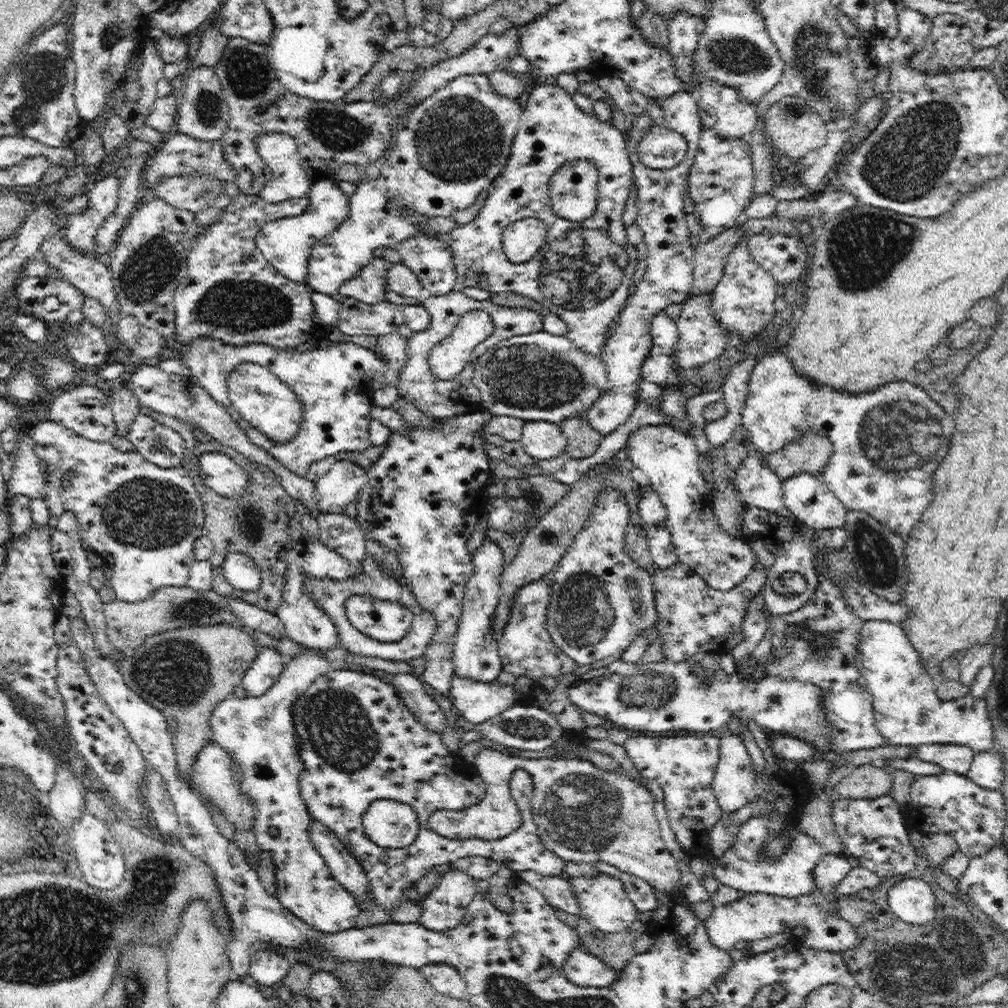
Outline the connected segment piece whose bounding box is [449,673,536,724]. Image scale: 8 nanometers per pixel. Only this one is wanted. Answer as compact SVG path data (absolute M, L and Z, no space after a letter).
M453 673L450 699L453 701L453 706L456 707L462 716L475 724L480 724L485 720L499 716L504 710L513 708L516 705L532 706L534 701L534 690L536 686L532 687L528 693L520 694L512 685L504 685L497 679L491 681L478 681L466 679Z

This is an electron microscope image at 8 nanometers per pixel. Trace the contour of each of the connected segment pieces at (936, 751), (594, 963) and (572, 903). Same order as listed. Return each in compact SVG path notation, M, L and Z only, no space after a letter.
M954 743L920 744L914 747L915 758L940 765L944 771L966 775L975 752L966 745Z
M582 947L570 952L570 956L563 962L563 970L570 983L582 988L610 986L622 974L621 970L612 970Z
M522 872L520 878L536 887L555 911L579 916L580 905L572 892L571 882L566 876L542 876L536 872Z

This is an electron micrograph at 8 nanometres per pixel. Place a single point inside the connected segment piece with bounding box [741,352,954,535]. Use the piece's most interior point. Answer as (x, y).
(885, 440)

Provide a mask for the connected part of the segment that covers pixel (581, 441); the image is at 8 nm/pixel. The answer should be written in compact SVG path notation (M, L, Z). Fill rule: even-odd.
M586 414L578 416L578 418L575 416L566 418L560 426L567 437L565 452L572 459L589 458L598 451L603 435L592 429Z

